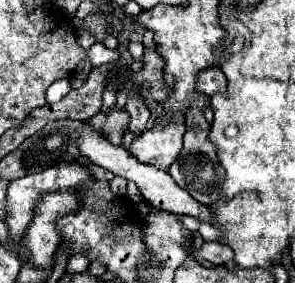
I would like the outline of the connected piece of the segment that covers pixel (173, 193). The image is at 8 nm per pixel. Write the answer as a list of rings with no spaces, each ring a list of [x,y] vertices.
[[[87,122],[83,124],[81,128],[81,138],[79,138],[79,148],[81,148],[81,156],[89,158],[93,164],[97,166],[103,166],[105,170],[113,172],[115,176],[123,176],[127,180],[131,180],[145,202],[149,202],[151,206],[159,208],[159,210],[167,210],[167,212],[173,212],[173,214],[185,214],[185,216],[193,216],[197,218],[199,222],[207,222],[207,224],[215,224],[215,218],[213,218],[213,212],[209,206],[203,206],[199,204],[195,198],[189,196],[189,192],[183,192],[183,188],[179,188],[169,172],[165,170],[157,170],[157,168],[151,168],[147,164],[141,164],[137,162],[123,146],[113,146],[113,144],[107,144],[107,140],[103,140],[103,136],[95,136],[95,132],[91,132],[91,128],[87,128]]]

